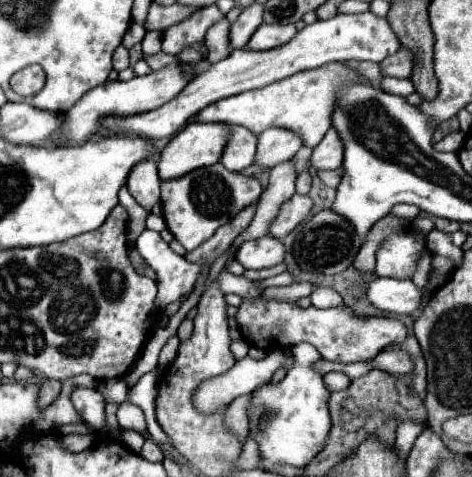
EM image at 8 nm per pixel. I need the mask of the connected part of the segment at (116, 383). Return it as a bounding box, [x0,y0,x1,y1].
[97,379,127,405]

